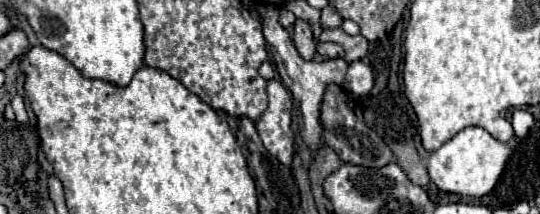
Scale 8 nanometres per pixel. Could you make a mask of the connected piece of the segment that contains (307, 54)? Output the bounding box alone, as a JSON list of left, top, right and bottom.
[294,20,316,60]

